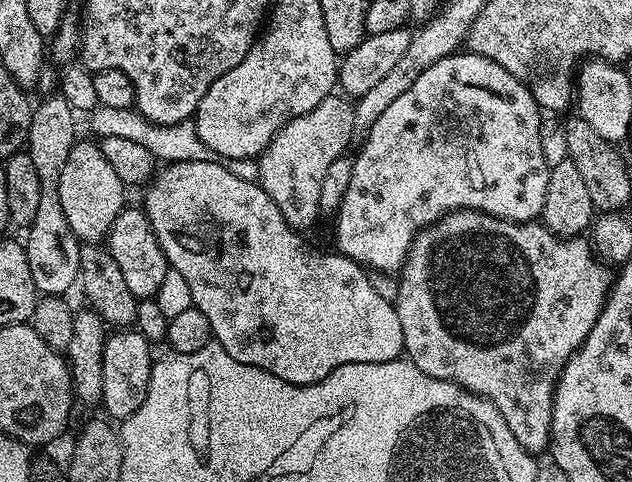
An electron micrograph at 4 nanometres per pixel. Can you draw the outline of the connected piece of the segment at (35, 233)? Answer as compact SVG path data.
M59 93L49 95L34 106L31 117L31 129L27 154L31 157L31 165L35 165L35 173L39 173L41 188L39 189L39 206L35 212L35 221L27 228L27 237L23 242L27 253L27 265L31 265L31 281L35 281L35 289L42 296L64 296L69 286L78 282L77 252L79 241L75 233L71 233L71 225L67 225L67 217L63 217L63 209L59 205L59 173L63 165L67 165L67 156L71 154L75 142L73 136L73 118L75 112L66 99Z

